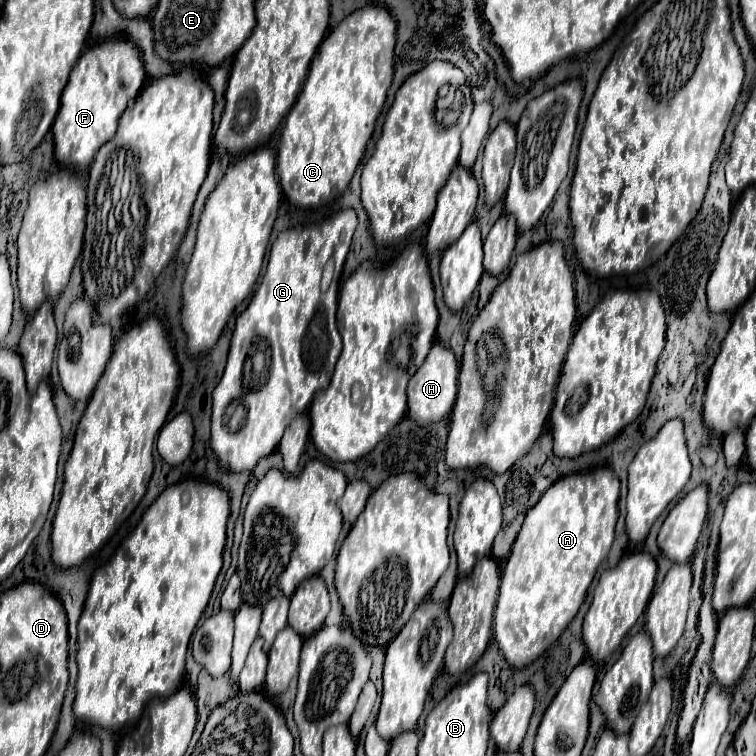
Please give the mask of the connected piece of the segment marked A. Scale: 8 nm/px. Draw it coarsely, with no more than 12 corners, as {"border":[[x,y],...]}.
{"border":[[563,476],[527,512],[493,634],[509,666],[575,618],[611,550],[619,478]]}

